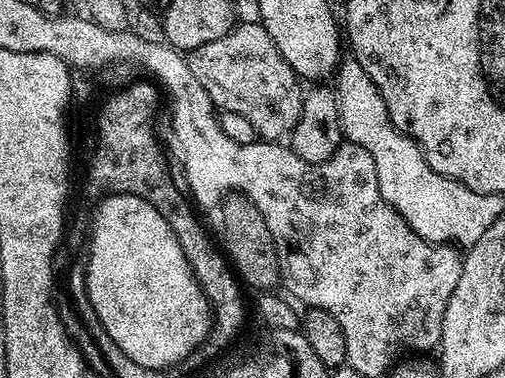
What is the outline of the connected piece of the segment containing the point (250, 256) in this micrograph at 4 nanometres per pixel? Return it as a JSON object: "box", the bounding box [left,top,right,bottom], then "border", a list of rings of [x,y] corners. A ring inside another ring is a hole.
{"box":[221,195,281,291],"border":[[[231,195],[222,202],[223,209],[223,241],[221,237],[221,249],[225,254],[228,262],[233,266],[234,272],[237,274],[240,282],[244,286],[252,285],[255,289],[263,289],[259,291],[271,291],[274,285],[278,286],[281,281],[279,271],[279,256],[277,255],[277,247],[273,243],[273,235],[269,231],[269,227],[265,223],[265,219],[261,215],[259,208],[254,205],[250,199],[242,195]]]}

